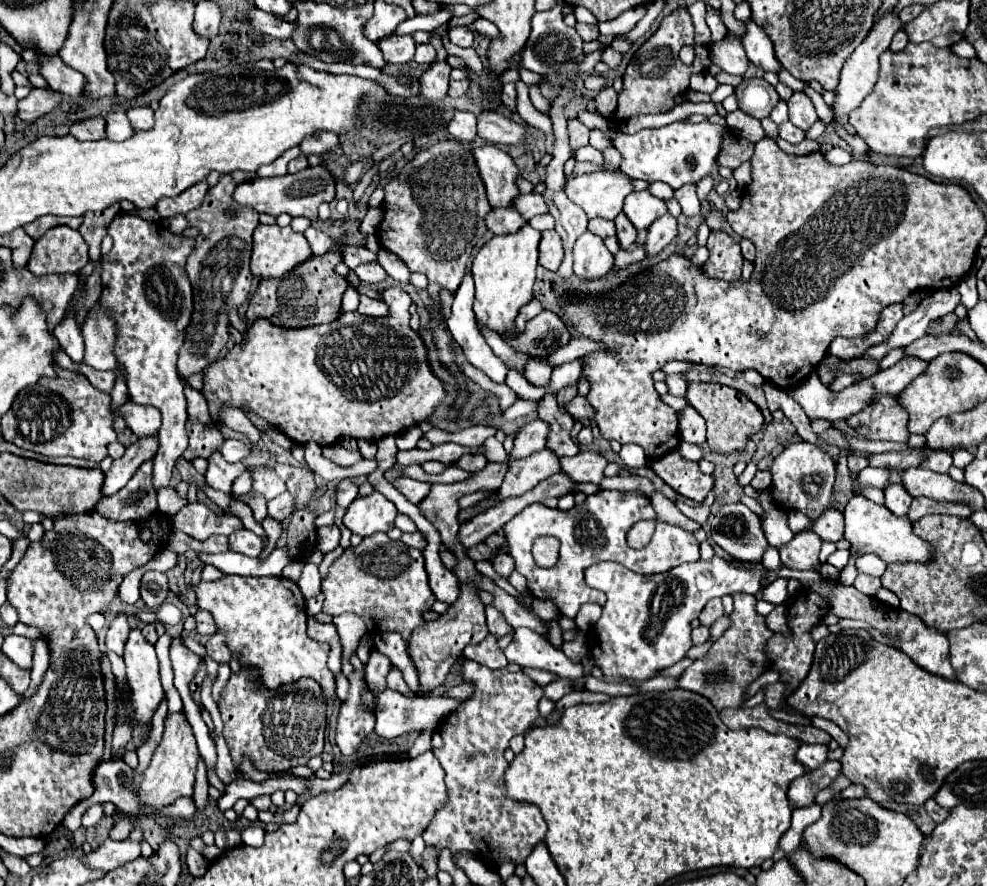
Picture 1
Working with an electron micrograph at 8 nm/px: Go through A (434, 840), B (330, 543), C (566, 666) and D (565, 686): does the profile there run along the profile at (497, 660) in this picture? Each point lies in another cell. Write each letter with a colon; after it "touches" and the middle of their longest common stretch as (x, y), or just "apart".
A: touches (484, 664)
B: apart
C: touches (505, 656)
D: apart

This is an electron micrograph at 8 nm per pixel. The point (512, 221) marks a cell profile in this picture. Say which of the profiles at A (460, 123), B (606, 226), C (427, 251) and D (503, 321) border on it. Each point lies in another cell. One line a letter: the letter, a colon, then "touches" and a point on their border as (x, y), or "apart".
A: apart
B: apart
C: touches (486, 217)
D: touches (511, 233)

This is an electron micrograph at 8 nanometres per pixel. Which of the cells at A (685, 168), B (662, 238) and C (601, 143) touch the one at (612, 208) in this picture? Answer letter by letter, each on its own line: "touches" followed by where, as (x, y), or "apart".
A: touches (625, 174)
B: apart
C: apart

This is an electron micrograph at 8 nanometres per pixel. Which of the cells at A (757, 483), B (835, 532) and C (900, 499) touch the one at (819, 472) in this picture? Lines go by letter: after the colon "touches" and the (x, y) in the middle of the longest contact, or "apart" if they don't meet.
A: touches (771, 477)
B: touches (821, 514)
C: apart

